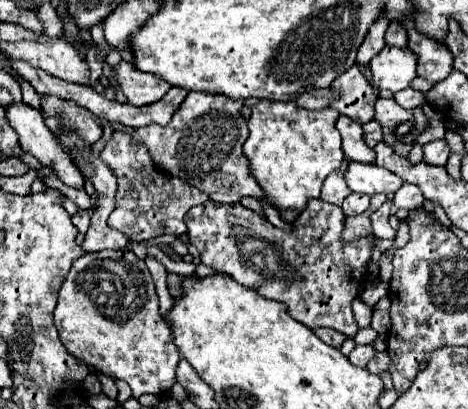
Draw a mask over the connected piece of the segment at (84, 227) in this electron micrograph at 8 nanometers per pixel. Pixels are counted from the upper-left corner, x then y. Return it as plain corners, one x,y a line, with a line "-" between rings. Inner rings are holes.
79,210
74,216
71,217
71,220
78,231
85,234
90,227
91,216
92,214
90,211

